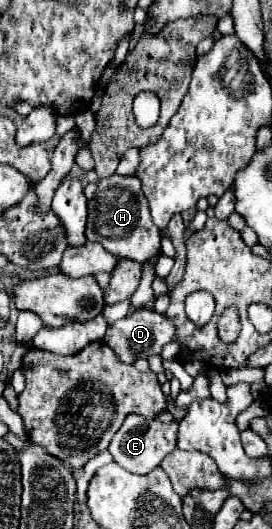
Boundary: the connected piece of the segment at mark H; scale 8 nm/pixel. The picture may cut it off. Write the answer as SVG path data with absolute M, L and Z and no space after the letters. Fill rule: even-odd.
M113 174L105 180L99 180L95 196L89 202L85 236L89 242L99 242L107 252L117 258L145 262L147 258L157 254L157 250L161 248L159 228L151 220L141 182L135 176Z

